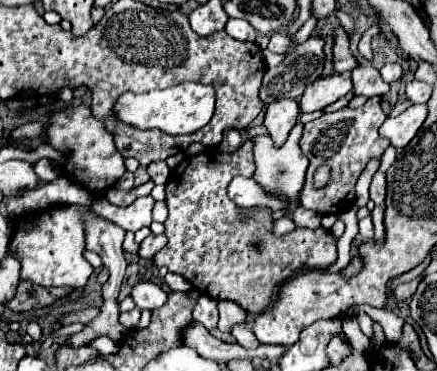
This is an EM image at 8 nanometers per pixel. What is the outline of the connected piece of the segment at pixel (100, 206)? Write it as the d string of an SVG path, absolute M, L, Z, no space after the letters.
M142 196L134 204L130 204L126 208L118 208L118 206L110 204L106 198L96 198L92 202L92 208L102 218L110 218L114 224L122 226L124 230L136 232L142 226L150 226L152 224L152 208L154 208L154 202L156 200L152 196Z

